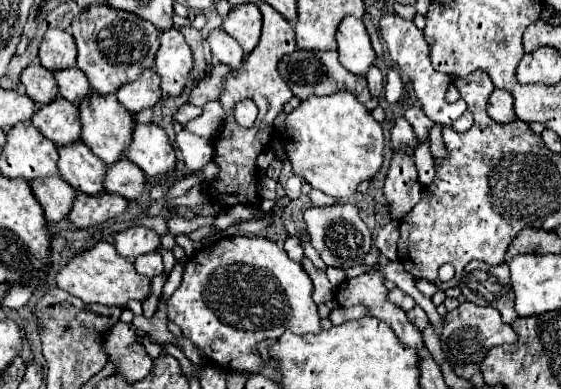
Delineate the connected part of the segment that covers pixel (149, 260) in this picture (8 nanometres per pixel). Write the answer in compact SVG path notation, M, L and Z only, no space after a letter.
M150 252L150 254L138 256L136 262L134 262L134 266L136 266L136 272L138 274L144 274L148 278L154 278L154 276L158 276L158 274L164 272L160 252Z

